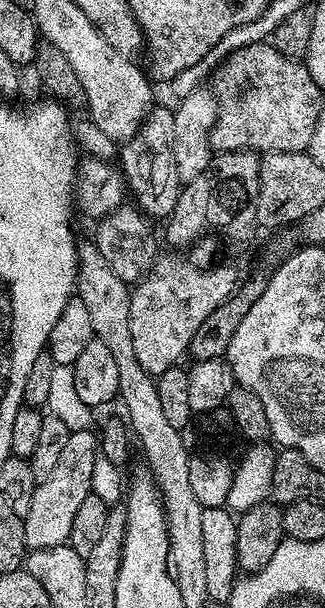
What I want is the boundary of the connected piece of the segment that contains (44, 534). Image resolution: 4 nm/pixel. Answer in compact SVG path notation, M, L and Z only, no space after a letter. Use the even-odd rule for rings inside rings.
M90 428L77 430L69 435L69 440L65 442L65 448L53 466L49 479L36 484L33 503L29 503L29 511L23 517L28 550L67 544L69 531L73 528L73 518L77 515L85 495L92 492L93 465L98 456L99 439Z

